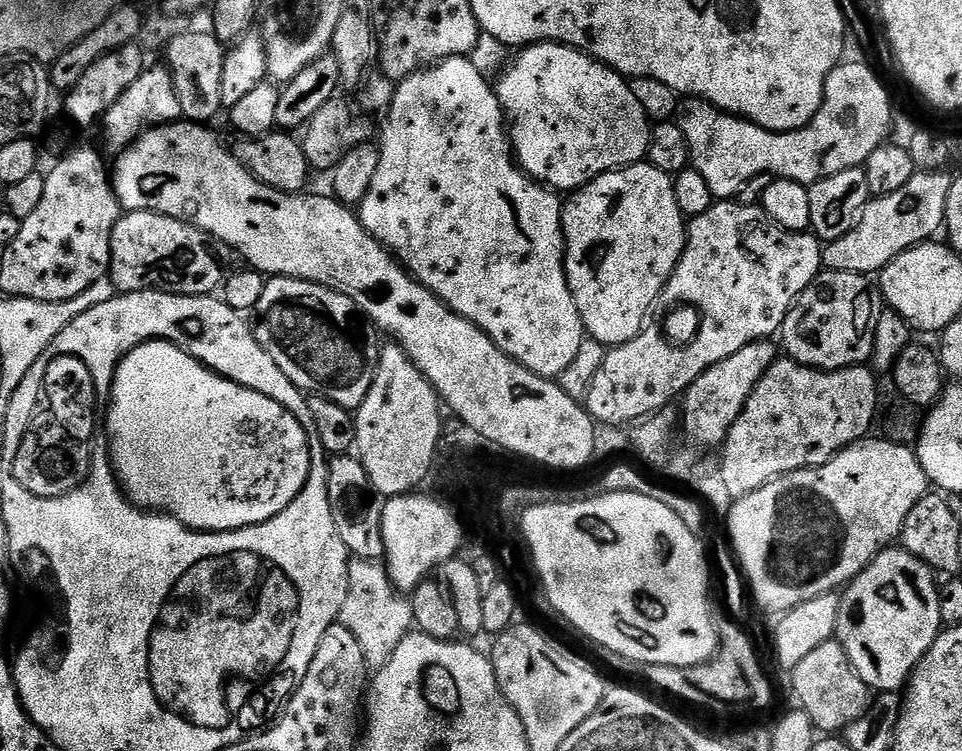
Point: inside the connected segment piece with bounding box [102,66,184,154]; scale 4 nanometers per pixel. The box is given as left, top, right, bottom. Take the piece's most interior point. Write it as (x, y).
(152, 101)

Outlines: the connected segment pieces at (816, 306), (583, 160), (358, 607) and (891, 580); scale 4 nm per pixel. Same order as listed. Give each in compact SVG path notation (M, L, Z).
M825 271L800 295L799 300L784 319L782 337L787 359L796 360L808 368L818 368L821 372L836 372L839 368L864 366L872 359L874 334L878 334L878 318L886 311L883 296L877 285L862 274Z
M529 44L527 48L519 53L512 73L509 76L503 75L500 79L500 88L498 84L498 95L507 119L510 121L510 139L514 149L514 155L521 168L532 177L538 184L543 184L557 193L567 194L575 193L577 190L584 188L590 181L596 180L602 174L607 172L618 172L622 168L631 168L633 164L639 164L648 155L648 147L652 141L653 125L648 119L646 110L642 110L642 102L634 96L634 90L631 83L619 72L613 68L607 68L600 61L595 60L587 52L579 52L577 48L568 48L564 44Z
M352 558L348 562L348 593L338 622L346 626L346 630L354 634L358 646L362 646L369 669L379 670L390 662L394 650L398 650L398 646L413 631L416 615L411 599L405 593L396 591L383 563Z
M889 546L879 552L854 577L851 584L843 589L835 639L840 641L842 650L846 650L858 678L862 678L862 682L866 682L869 689L876 691L877 688L877 693L880 694L900 692L909 683L912 673L934 646L942 631L938 614L939 593L938 580L932 569L914 558L914 554L910 554L902 546Z

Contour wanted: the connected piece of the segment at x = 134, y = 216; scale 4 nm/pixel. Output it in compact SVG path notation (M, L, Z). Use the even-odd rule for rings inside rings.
M129 212L121 215L112 231L112 266L110 279L120 294L147 292L166 286L169 296L212 296L221 291L226 279L224 264L215 252L213 241L190 224L156 216L152 212Z

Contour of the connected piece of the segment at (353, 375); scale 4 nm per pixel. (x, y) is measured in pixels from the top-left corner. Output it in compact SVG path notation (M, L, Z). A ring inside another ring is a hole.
M272 278L265 283L264 293L254 312L260 315L254 320L256 341L262 350L266 350L266 354L270 354L270 358L274 358L274 366L278 366L278 370L282 370L282 374L286 374L296 388L309 397L320 396L349 410L362 406L376 377L381 345L376 344L377 333L359 308L346 306L342 294L323 288L321 284Z

